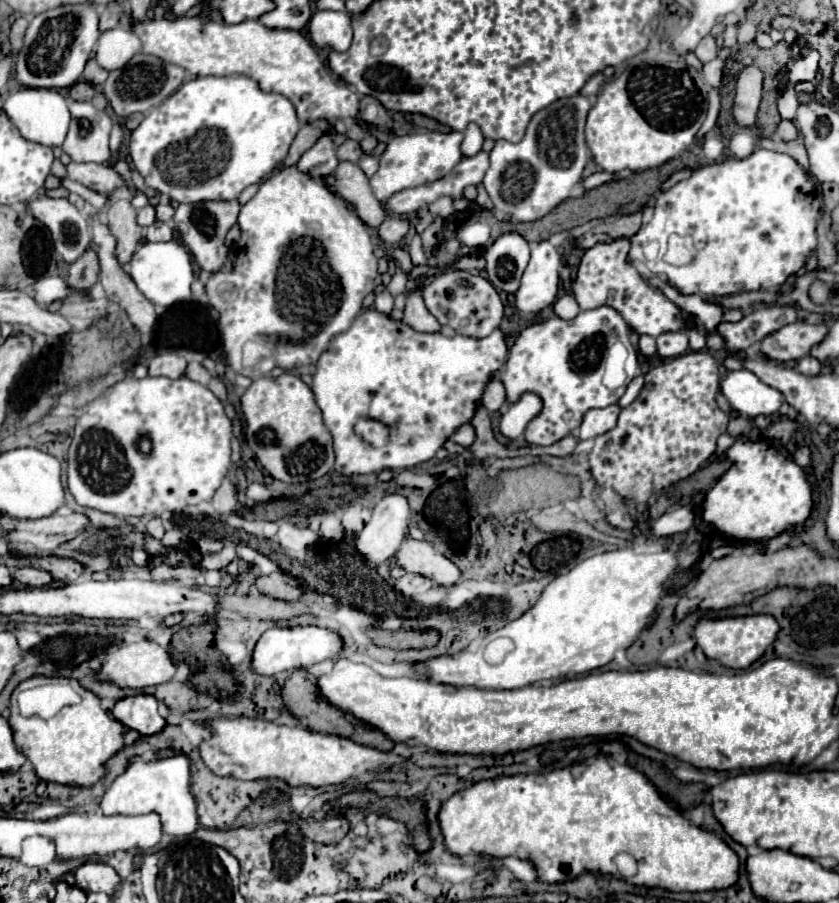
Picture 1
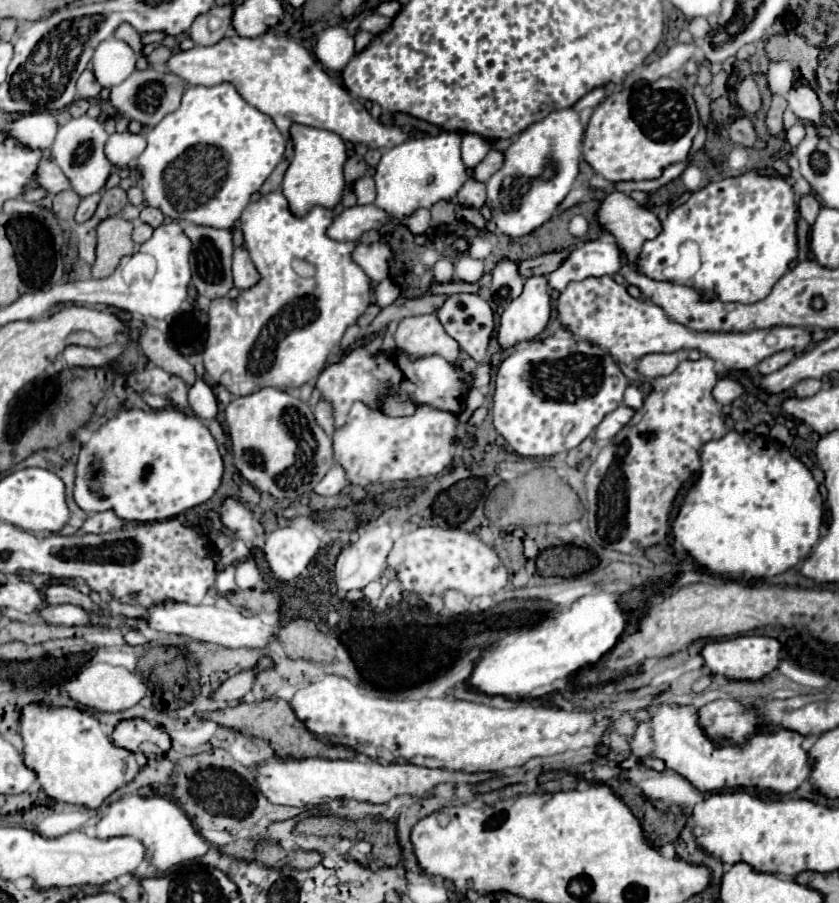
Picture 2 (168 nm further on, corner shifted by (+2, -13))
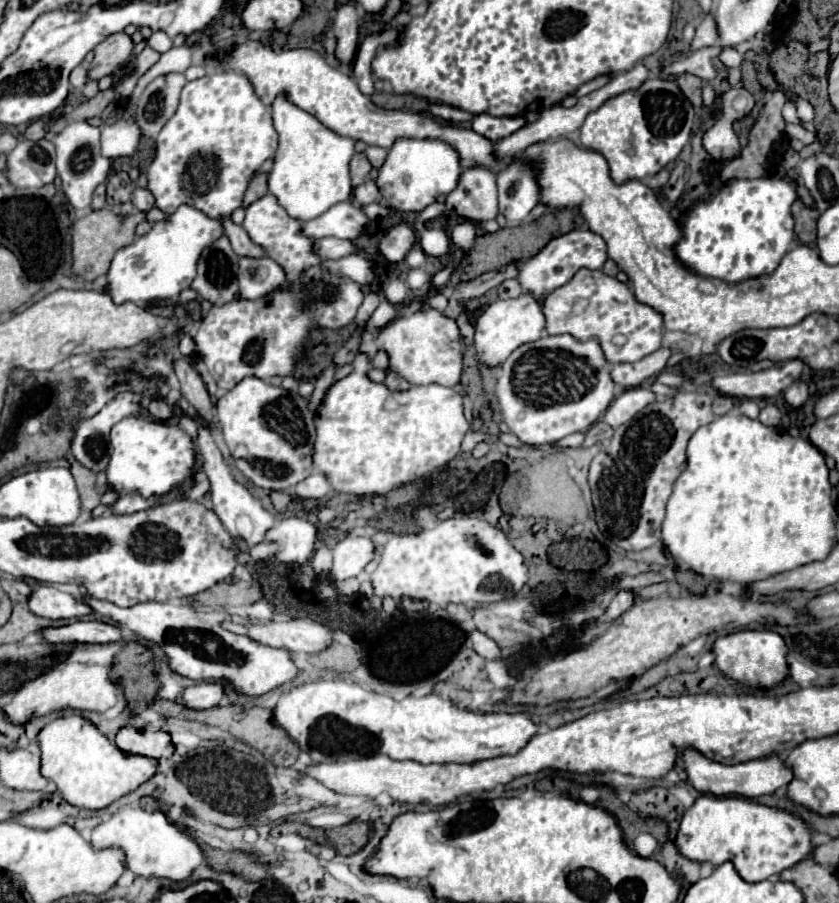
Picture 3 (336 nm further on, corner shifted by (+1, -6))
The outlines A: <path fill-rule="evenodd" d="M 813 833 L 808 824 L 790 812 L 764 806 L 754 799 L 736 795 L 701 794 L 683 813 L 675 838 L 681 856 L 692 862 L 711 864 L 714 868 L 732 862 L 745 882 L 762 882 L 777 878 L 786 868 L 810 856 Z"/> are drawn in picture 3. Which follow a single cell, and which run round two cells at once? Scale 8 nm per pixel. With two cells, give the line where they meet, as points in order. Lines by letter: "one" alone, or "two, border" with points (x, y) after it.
A: one

